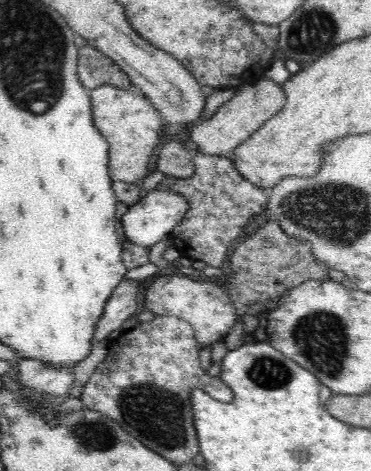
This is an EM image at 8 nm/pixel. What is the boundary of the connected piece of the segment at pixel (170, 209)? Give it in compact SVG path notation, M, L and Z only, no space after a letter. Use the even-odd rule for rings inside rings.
M156 188L149 191L144 198L129 207L122 216L121 223L126 239L135 245L153 247L161 239L166 239L170 236L173 228L183 219L189 206L184 195Z

